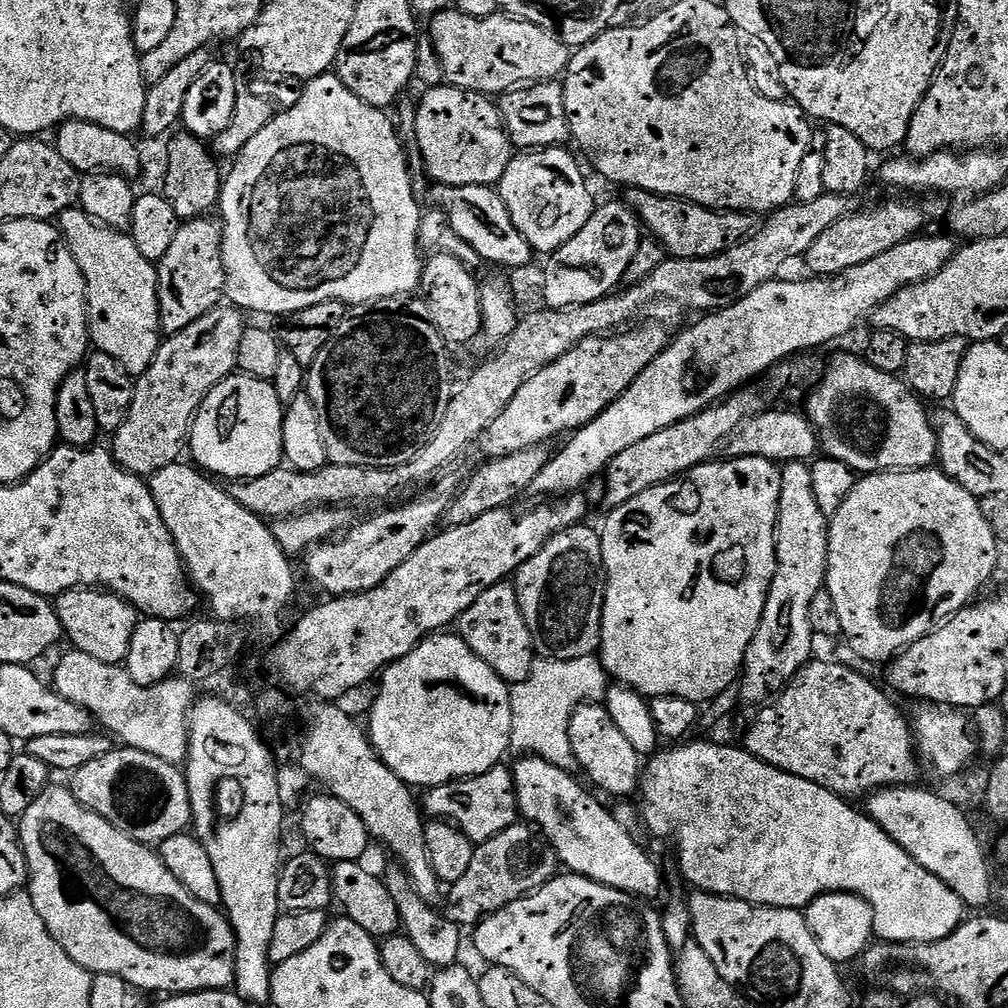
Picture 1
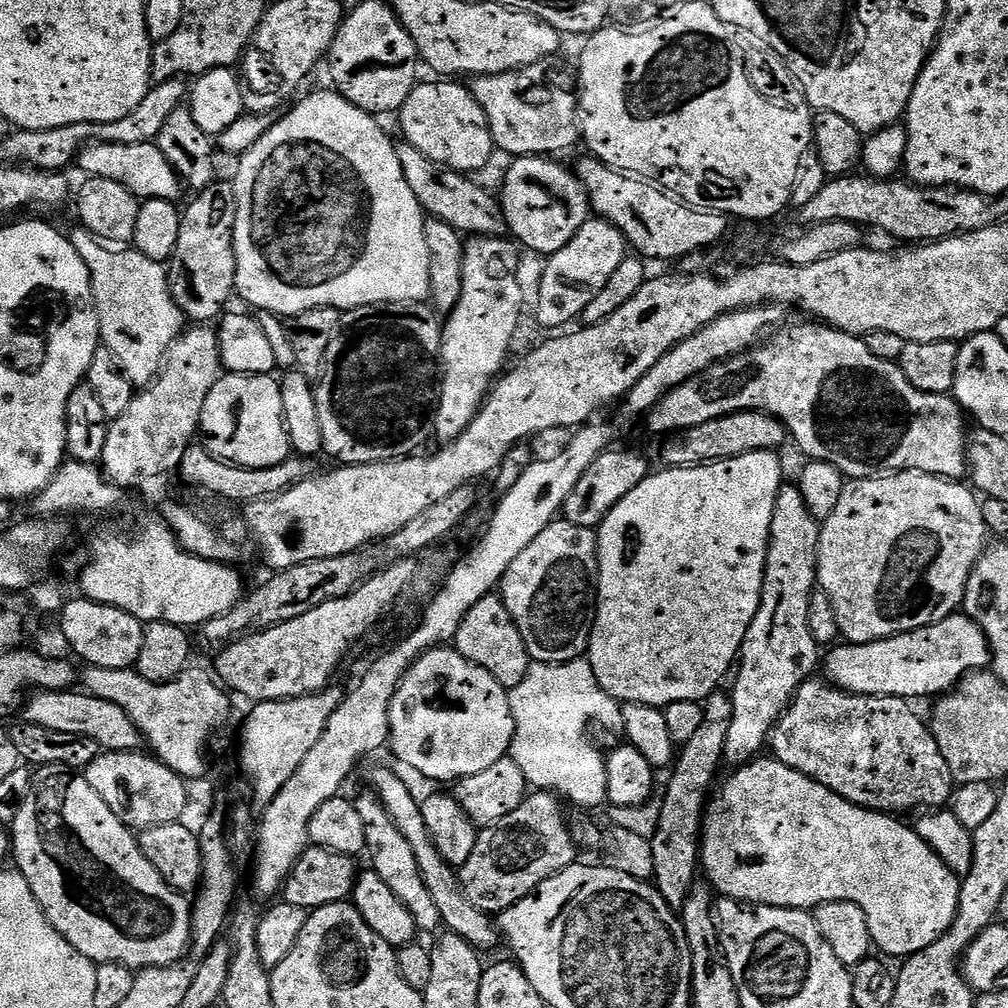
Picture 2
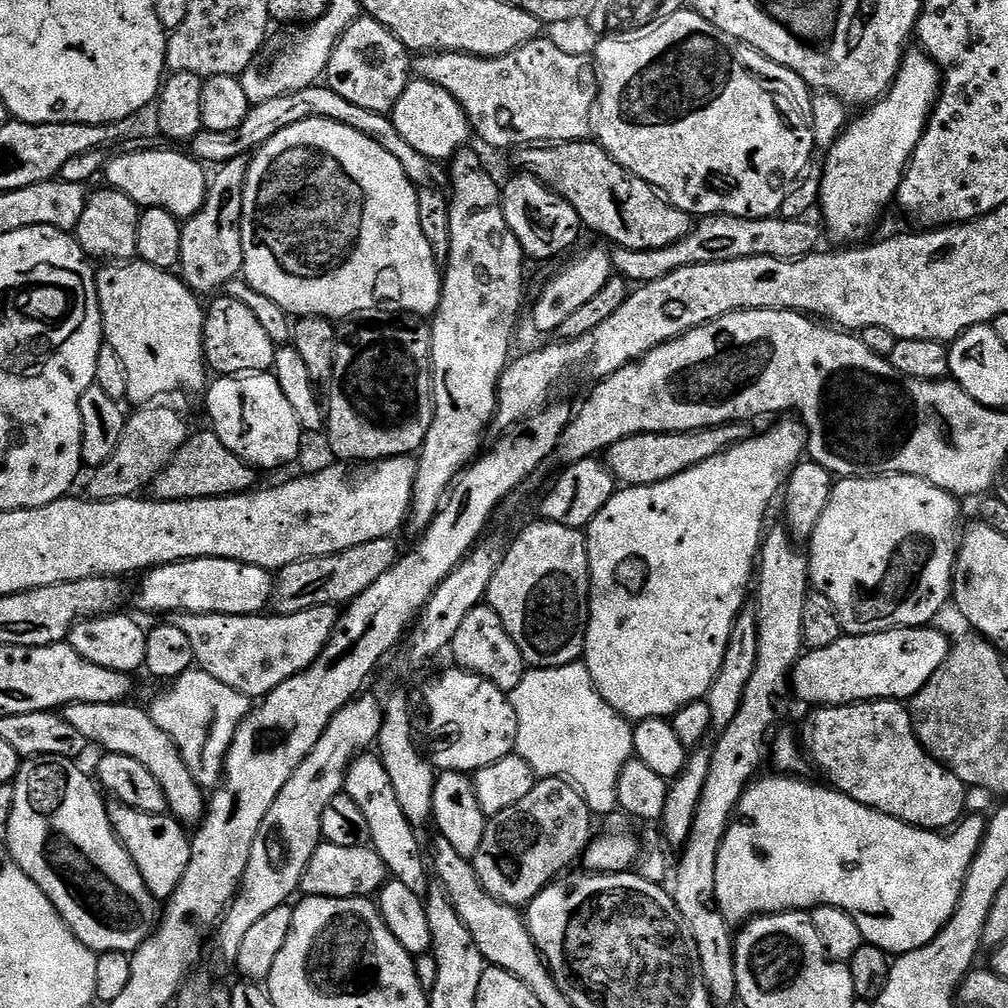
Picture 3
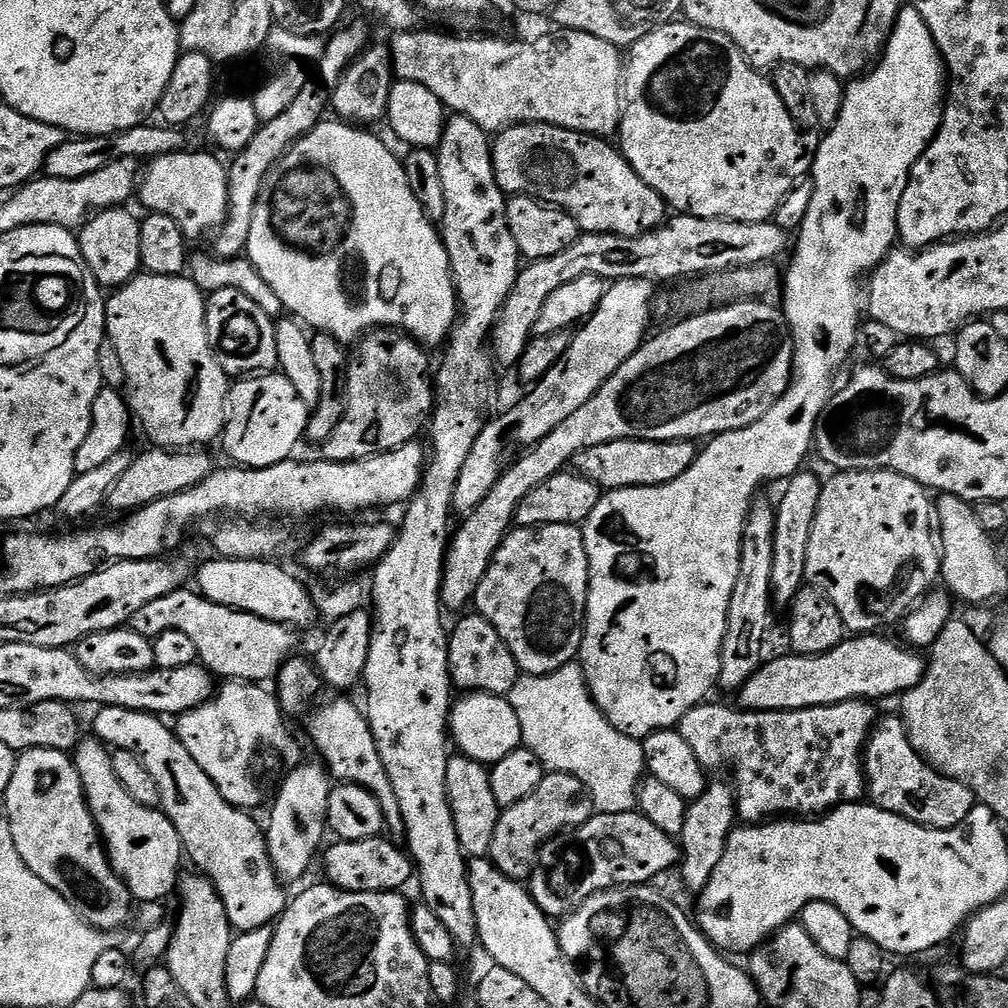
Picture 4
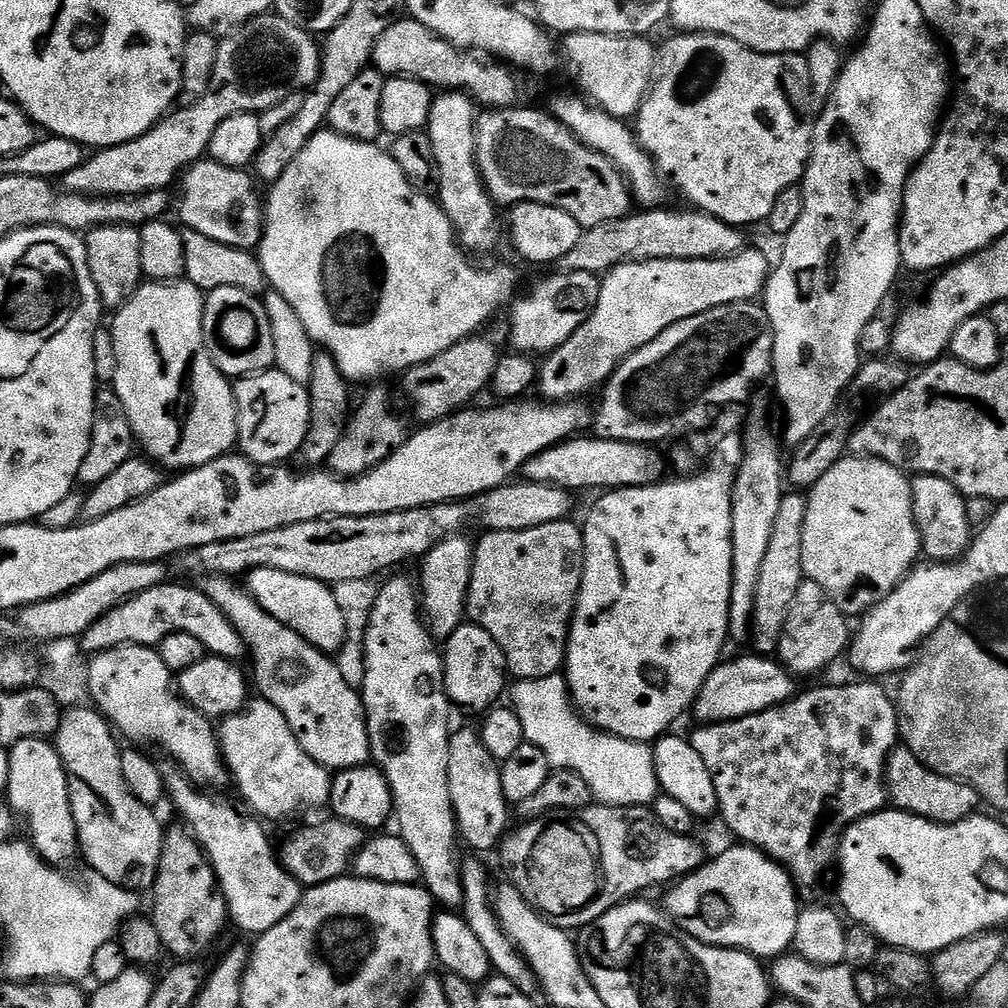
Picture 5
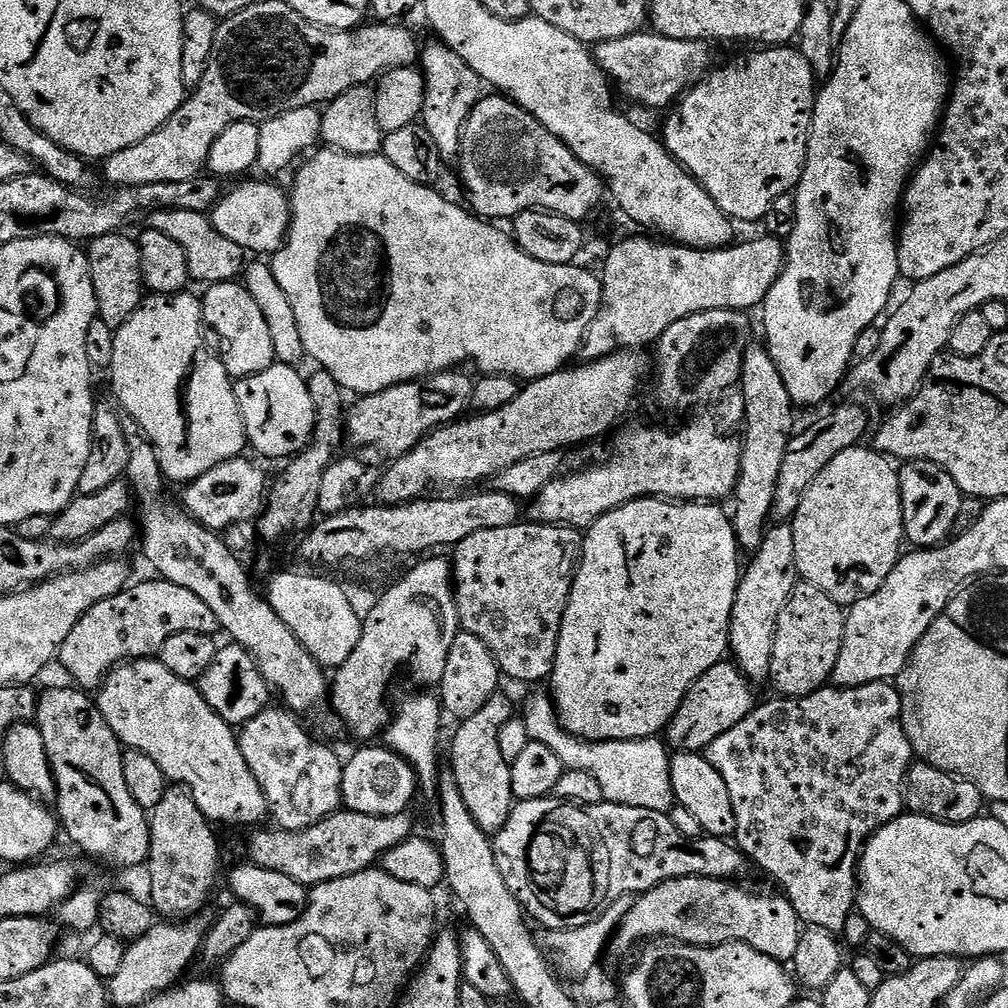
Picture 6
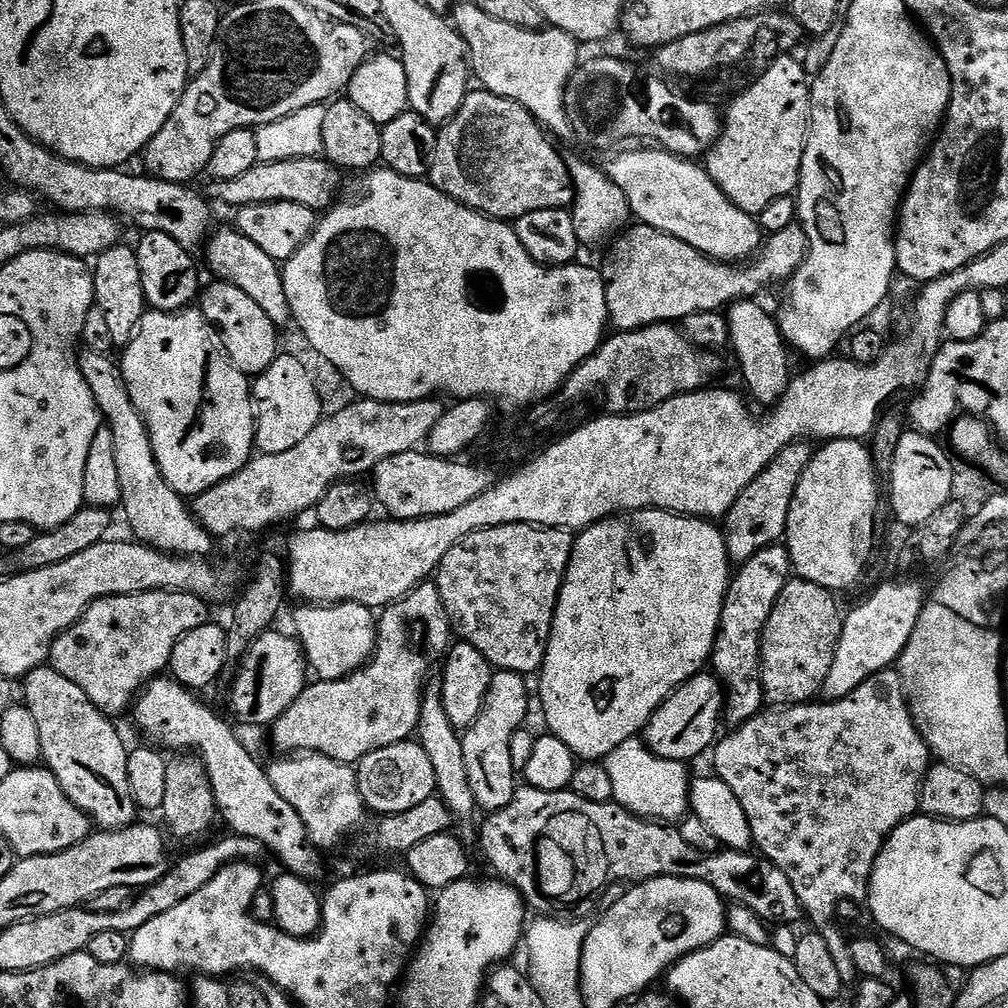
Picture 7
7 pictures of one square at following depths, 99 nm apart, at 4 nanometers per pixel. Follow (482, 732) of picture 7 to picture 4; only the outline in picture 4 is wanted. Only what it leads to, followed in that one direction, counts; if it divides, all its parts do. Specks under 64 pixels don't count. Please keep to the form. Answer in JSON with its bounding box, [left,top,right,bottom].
[446,754,502,858]

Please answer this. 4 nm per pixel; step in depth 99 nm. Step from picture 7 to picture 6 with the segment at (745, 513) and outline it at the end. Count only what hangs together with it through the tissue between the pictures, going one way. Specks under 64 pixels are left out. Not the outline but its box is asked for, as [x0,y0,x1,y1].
[771,404,868,522]

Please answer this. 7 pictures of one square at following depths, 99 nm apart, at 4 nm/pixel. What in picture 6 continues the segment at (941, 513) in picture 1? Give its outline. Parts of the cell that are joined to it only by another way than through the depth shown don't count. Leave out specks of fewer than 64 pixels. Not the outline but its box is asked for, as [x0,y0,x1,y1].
[790,446,906,606]

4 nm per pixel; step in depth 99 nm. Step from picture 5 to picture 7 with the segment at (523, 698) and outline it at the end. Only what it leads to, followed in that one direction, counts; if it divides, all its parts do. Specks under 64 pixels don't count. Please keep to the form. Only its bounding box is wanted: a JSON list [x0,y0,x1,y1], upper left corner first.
[603,739,690,822]

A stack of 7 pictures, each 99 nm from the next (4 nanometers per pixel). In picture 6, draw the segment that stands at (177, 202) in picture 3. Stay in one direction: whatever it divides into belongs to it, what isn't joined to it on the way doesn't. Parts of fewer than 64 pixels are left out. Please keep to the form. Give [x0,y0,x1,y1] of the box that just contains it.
[210,179,292,254]

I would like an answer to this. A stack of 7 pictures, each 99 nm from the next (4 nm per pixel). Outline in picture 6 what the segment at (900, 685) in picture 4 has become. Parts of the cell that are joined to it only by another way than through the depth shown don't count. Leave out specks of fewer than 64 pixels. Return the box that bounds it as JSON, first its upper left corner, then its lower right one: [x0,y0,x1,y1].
[666,662,754,753]

